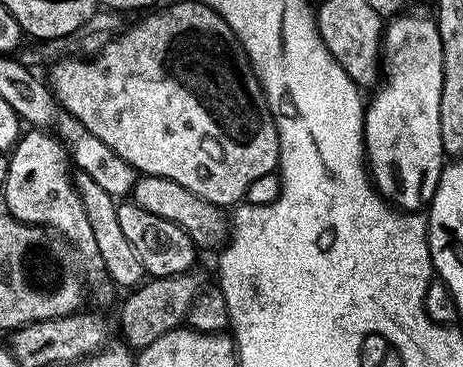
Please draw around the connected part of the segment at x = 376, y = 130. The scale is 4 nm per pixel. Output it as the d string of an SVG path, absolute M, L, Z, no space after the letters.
M394 16L383 29L384 77L373 102L368 102L364 110L365 156L377 192L394 206L413 211L421 201L421 181L425 181L425 197L432 199L447 164L439 123L443 103L443 39L432 16L405 16Z

